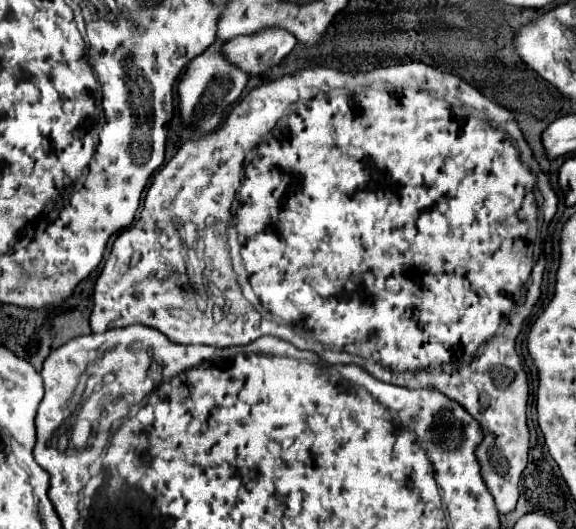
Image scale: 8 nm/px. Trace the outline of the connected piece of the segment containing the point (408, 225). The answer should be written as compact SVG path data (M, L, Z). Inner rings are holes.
M421 61L403 63L403 65L393 65L393 67L377 67L377 69L373 69L371 73L357 73L357 75L341 73L341 71L333 69L333 67L315 67L315 69L313 69L313 67L307 67L307 69L295 71L293 75L283 75L283 77L265 81L265 83L257 85L255 89L251 89L245 99L241 99L237 105L233 105L233 107L231 107L231 113L223 119L223 123L221 123L217 129L213 129L213 131L207 133L207 135L199 135L199 137L187 139L187 141L177 149L177 153L173 155L173 159L171 159L165 167L161 167L159 173L155 173L155 177L153 177L153 181L151 181L151 187L149 187L149 191L147 191L147 195L145 195L145 205L143 205L143 211L141 211L139 219L137 219L129 229L125 229L125 233L123 233L121 237L117 237L117 241L113 243L111 255L109 255L107 261L105 261L103 273L99 275L99 279L97 279L97 283L95 283L93 311L91 311L91 329L93 329L93 333L103 333L103 331L113 329L113 327L127 327L127 325L131 325L131 323L141 323L141 325L149 325L149 327L159 329L159 331L165 333L169 339L173 339L173 341L177 339L179 343L203 343L203 345L213 345L213 347L247 345L247 343L251 343L251 341L255 341L255 339L259 339L259 337L263 337L263 335L273 335L273 337L279 337L279 339L283 339L283 341L293 343L297 349L307 349L307 351L317 353L325 363L331 363L331 365L335 365L335 363L341 363L341 365L359 365L359 367L363 367L367 373L371 373L373 377L377 377L379 381L385 381L385 383L395 383L395 385L399 385L399 387L409 387L409 389L419 389L419 387L421 387L421 389L425 389L425 387L427 387L427 389L437 389L439 393L443 393L443 395L447 395L449 399L453 399L453 401L457 401L459 405L463 405L463 409L469 411L471 415L475 415L475 419L479 419L479 425L481 425L483 435L485 435L483 441L481 441L481 445L477 445L477 449L475 449L477 461L479 461L479 465L481 465L481 475L483 475L483 481L485 481L489 493L491 493L493 499L495 499L495 505L497 505L499 513L509 513L509 511L515 509L515 503L517 503L517 497L519 497L519 477L521 477L523 469L527 467L527 453L529 453L529 429L527 429L527 417L525 417L525 407L527 407L527 397L529 397L529 383L527 383L527 373L523 371L523 365L521 365L521 361L519 361L519 357L517 357L517 353L515 353L515 339L517 339L517 335L519 335L519 331L521 331L523 321L531 315L533 307L541 296L545 258L543 258L543 269L539 269L539 258L534 257L533 252L533 241L535 241L535 237L537 237L537 221L540 222L542 234L547 235L548 227L551 221L553 221L553 217L555 217L555 213L557 213L557 205L559 205L559 193L551 187L549 177L540 170L539 164L534 159L533 153L529 145L527 145L523 133L521 133L521 129L517 129L517 127L519 127L517 121L513 119L513 115L511 115L505 107L495 105L493 101L489 101L487 97L483 97L475 87L471 87L471 85L465 83L463 79L455 81L455 75L443 73L443 71L439 71L439 69L435 69L435 67L429 67L429 65L421 63ZM535 175L539 177L539 194L541 194L539 196L540 200L542 200L539 203L537 203L537 197L535 197ZM209 215L215 217L215 219L221 217L223 223L228 223L228 225L232 225L233 219L233 225L235 225L235 229L237 229L237 233L239 233L241 259L243 259L243 265L245 265L247 273L251 273L251 275L249 275L249 283L251 283L255 295L259 297L259 301L263 303L265 311L269 313L269 317L261 317L261 315L259 315L259 319L253 317L253 325L249 323L251 319L239 317L239 313L243 313L245 307L253 306L246 300L243 294L232 294L232 291L229 291L235 284L233 269L232 273L226 274L224 277L215 273L215 278L211 278L211 284L208 284L207 280L205 280L206 278L203 278L203 274L199 277L192 277L191 279L187 274L186 266L183 265L181 245L179 245L179 237L177 237L177 227L183 227L184 223L190 221L193 221L195 225L201 227ZM121 251L161 251L161 267L159 267L159 271L153 271L149 277L145 277L145 279L141 279L141 281L135 281L135 277L125 277L125 275L121 275ZM197 297L199 297L199 307L205 307L205 299L211 299L213 305L209 303L207 309L201 311L201 309L197 307ZM229 311L231 311L235 317L239 317L239 319L237 319L237 321L227 321L227 319L223 319L225 313L229 313Z

